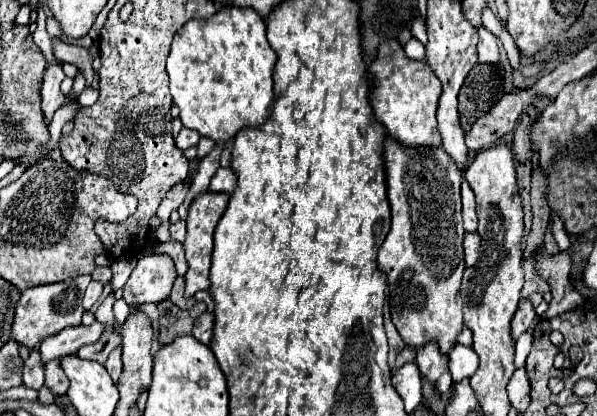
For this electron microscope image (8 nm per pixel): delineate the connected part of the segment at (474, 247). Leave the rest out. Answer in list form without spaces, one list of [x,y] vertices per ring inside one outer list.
[[[467,232],[465,234],[465,240],[463,240],[463,248],[465,248],[465,262],[467,266],[473,266],[479,258],[479,244],[481,244],[481,238],[477,232]]]

